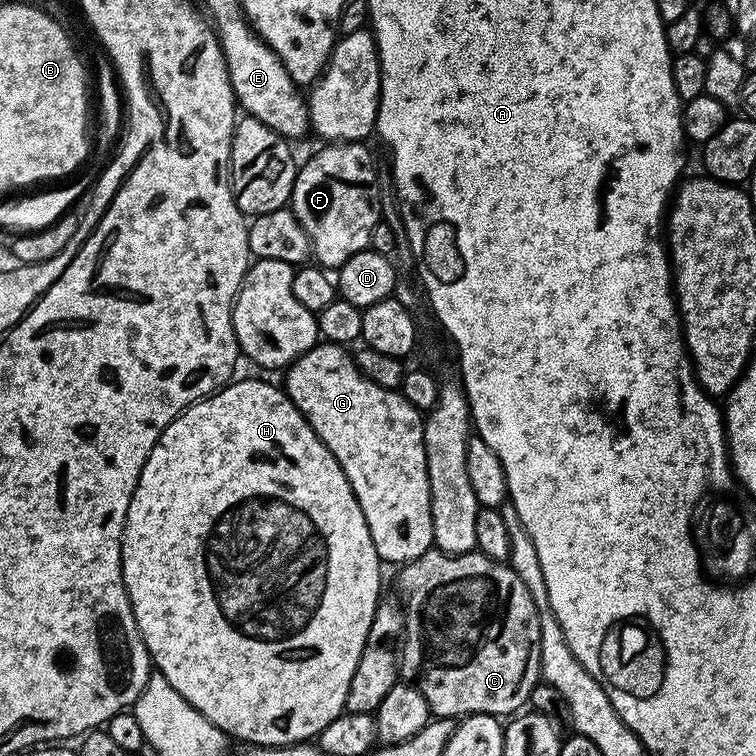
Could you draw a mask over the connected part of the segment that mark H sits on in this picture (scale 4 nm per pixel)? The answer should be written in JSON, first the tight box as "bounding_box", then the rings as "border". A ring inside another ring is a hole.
{"bounding_box":[122,379,382,748],"border":[[[233,379],[223,388],[196,401],[186,411],[173,418],[158,438],[154,450],[150,450],[150,458],[146,458],[146,466],[142,466],[142,474],[138,478],[138,486],[130,498],[130,510],[126,514],[126,523],[124,524],[124,537],[122,538],[124,588],[128,592],[129,602],[132,603],[132,613],[144,639],[149,661],[154,665],[155,671],[161,672],[166,678],[166,682],[170,682],[170,686],[174,686],[174,690],[178,690],[178,694],[182,694],[182,698],[186,698],[186,702],[190,702],[190,706],[194,706],[194,710],[198,710],[203,716],[210,718],[210,722],[214,722],[214,726],[223,730],[225,736],[229,738],[237,736],[238,739],[245,740],[243,743],[248,746],[281,748],[283,744],[311,741],[313,738],[319,737],[320,732],[326,730],[326,726],[330,726],[330,722],[334,722],[334,718],[338,718],[341,712],[345,711],[346,690],[350,690],[350,678],[354,678],[358,658],[362,658],[366,634],[370,634],[370,626],[374,622],[376,606],[382,600],[380,568],[382,569],[382,561],[380,555],[374,550],[374,542],[370,538],[370,526],[366,526],[362,506],[358,506],[358,498],[354,498],[354,490],[350,486],[342,466],[338,466],[334,454],[330,454],[330,450],[320,441],[318,434],[314,434],[314,430],[306,422],[306,418],[298,410],[298,406],[294,406],[294,402],[288,397],[283,387],[276,385],[275,388],[268,380]]]}

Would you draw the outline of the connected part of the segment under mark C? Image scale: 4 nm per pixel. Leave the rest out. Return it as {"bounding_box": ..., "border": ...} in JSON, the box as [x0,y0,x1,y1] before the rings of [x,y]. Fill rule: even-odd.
{"bounding_box":[396,546,542,718],"border":[[[433,546],[426,554],[414,558],[397,572],[400,573],[396,576],[396,588],[400,591],[401,598],[399,597],[399,599],[402,601],[402,611],[405,621],[407,621],[406,635],[402,641],[402,668],[403,671],[405,668],[412,676],[416,676],[420,672],[420,677],[412,678],[415,678],[416,687],[426,698],[429,713],[436,718],[463,718],[478,714],[508,718],[519,713],[528,704],[534,686],[541,683],[542,680],[540,675],[542,630],[540,629],[540,607],[534,602],[530,590],[526,590],[522,578],[518,578],[518,574],[514,574],[512,565],[502,560],[492,560],[475,550],[452,556],[449,552],[441,552],[439,548]]]}

